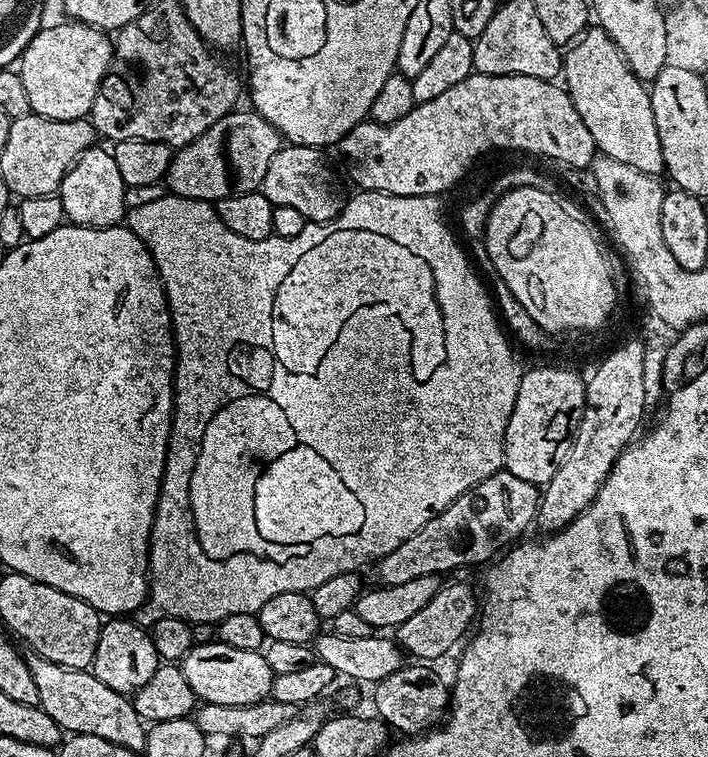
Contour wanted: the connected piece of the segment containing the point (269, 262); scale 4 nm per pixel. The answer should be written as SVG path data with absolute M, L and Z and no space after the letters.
M360 190L360 191L357 191L357 192L356 192L356 193L355 193L355 194L356 194L356 195L357 195L357 196L356 196L356 197L354 197L354 198L353 198L353 200L352 200L352 201L350 201L350 199L349 199L349 200L348 200L348 201L347 201L347 203L345 203L345 204L344 204L344 205L343 205L343 208L342 208L342 210L341 210L341 212L340 212L340 213L338 213L338 214L337 214L337 216L336 216L336 217L335 217L335 218L333 218L333 220L330 220L330 221L326 221L326 222L324 222L324 223L309 223L309 222L308 222L308 223L307 223L307 224L306 224L306 226L305 226L305 228L304 228L304 229L303 229L303 230L302 230L302 232L301 232L301 233L300 233L300 234L297 234L297 235L295 235L295 236L293 236L293 237L280 237L280 236L277 236L277 235L275 235L275 234L273 234L273 235L270 235L270 236L267 236L267 237L266 237L266 238L265 238L265 239L264 239L264 240L251 240L251 239L250 239L250 238L242 238L242 234L234 234L234 230L230 230L230 226L226 226L226 222L222 222L222 218L218 218L218 214L217 214L217 213L216 213L216 209L215 209L215 207L213 207L213 205L212 205L212 204L211 204L211 203L209 203L209 201L206 201L206 200L195 200L195 199L194 199L194 198L182 198L182 197L181 197L181 196L174 196L174 195L171 195L171 194L163 194L163 195L164 195L164 196L156 196L156 197L154 197L154 198L153 198L153 200L144 200L144 201L142 201L142 202L141 202L141 204L136 204L136 205L134 205L134 206L133 206L133 208L132 208L132 205L131 205L131 207L129 207L129 208L128 208L128 209L127 209L127 212L126 212L126 227L127 227L127 228L129 228L129 229L130 229L130 230L131 230L131 231L132 231L132 232L133 232L133 233L134 233L134 234L138 234L138 238L142 238L142 242L143 242L143 243L144 243L144 245L145 245L145 246L146 246L146 247L148 247L148 249L149 249L149 250L150 250L150 254L151 254L151 255L152 255L152 257L153 257L153 258L154 258L154 262L155 262L155 263L156 263L156 269L157 269L157 270L158 270L158 271L159 271L159 272L160 272L160 281L162 281L162 282L163 282L163 284L164 284L164 293L165 293L165 294L166 294L166 298L167 298L167 299L168 299L168 309L169 309L169 310L170 310L170 314L171 314L171 315L172 315L172 333L173 333L173 334L174 334L174 338L175 338L175 339L176 339L176 379L175 379L175 381L174 381L174 383L173 383L173 385L172 385L172 392L173 392L173 394L174 394L174 402L173 402L173 403L172 403L172 411L173 411L173 414L172 414L172 433L171 433L171 434L170 434L170 438L169 438L169 439L168 439L168 461L167 461L167 462L166 462L166 466L165 466L165 467L164 467L164 477L163 477L163 478L162 478L162 482L161 482L161 483L160 483L160 497L159 497L159 498L158 498L158 502L157 502L157 503L156 503L156 517L155 517L155 518L154 518L154 522L153 522L153 523L152 523L152 543L151 543L151 544L149 544L149 546L148 546L148 570L149 570L149 573L150 573L150 595L149 595L149 597L148 597L148 599L147 599L147 600L145 600L145 601L144 601L144 607L143 607L143 608L141 608L141 609L140 609L140 611L139 611L139 613L138 613L138 620L139 620L139 623L140 623L140 624L141 624L141 625L144 625L144 626L151 626L151 625L153 625L153 624L155 624L155 623L156 623L156 621L157 621L157 620L160 620L160 619L162 619L162 618L163 618L163 616L165 616L165 615L166 615L166 616L177 616L177 617L178 617L178 618L182 618L182 619L183 619L183 620L187 620L187 621L188 621L188 623L189 623L189 624L191 624L191 625L193 625L193 626L199 626L199 624L209 624L209 626L215 626L215 625L217 625L217 624L219 624L219 622L220 622L220 620L221 620L221 619L222 619L222 618L230 618L230 614L250 614L250 613L251 613L251 612L254 612L254 613L259 613L259 611L260 611L260 608L261 608L261 607L262 607L262 606L266 606L266 602L270 602L270 598L274 598L274 594L290 594L290 593L291 593L291 592L303 592L303 593L305 593L305 594L308 594L308 593L311 593L311 591L312 591L312 589L314 589L314 588L317 588L317 587L318 587L318 586L322 586L322 582L330 582L330 578L334 578L334 577L335 577L335 576L337 576L337 575L338 575L338 574L342 574L342 573L343 573L343 572L345 572L345 570L356 570L356 569L359 569L359 567L358 567L358 566L359 566L359 564L360 564L360 560L372 560L372 561L371 561L371 562L379 562L379 560L380 560L380 559L382 559L382 557L383 557L383 556L385 556L385 555L386 555L386 554L390 554L390 550L398 550L398 546L402 546L402 542L406 542L406 538L410 538L410 537L411 537L411 536L413 536L413 535L414 535L414 534L418 534L418 530L422 530L422 526L426 526L426 522L430 522L430 518L434 518L434 517L435 517L435 516L437 516L437 515L438 515L438 514L442 514L442 510L446 510L446 509L447 509L447 508L448 508L448 507L449 507L449 506L450 506L450 502L454 502L454 501L455 501L455 500L457 500L457 499L458 499L458 497L459 497L459 496L461 496L461 495L462 495L462 494L466 494L466 490L470 490L470 489L471 489L471 488L473 488L473 487L474 487L474 486L478 486L478 482L482 482L482 481L483 481L483 480L485 480L485 479L486 479L486 478L490 478L490 477L491 477L491 476L493 476L493 474L495 474L495 472L499 472L499 471L501 471L501 469L503 469L503 467L504 467L504 443L505 443L505 442L506 442L506 422L510 422L510 414L511 414L511 413L512 413L512 411L513 411L513 410L514 410L514 402L515 402L515 401L516 401L516 399L517 399L517 398L518 398L518 386L519 386L519 385L520 385L520 377L521 377L521 375L522 375L522 367L521 367L521 368L520 368L520 364L519 364L519 362L518 362L518 361L516 361L516 356L515 356L515 354L514 354L514 353L512 353L512 348L511 348L511 346L510 346L510 345L508 345L508 340L509 340L509 337L508 337L508 336L507 336L507 335L506 335L506 332L505 332L505 329L504 329L504 328L503 328L503 327L502 327L502 320L501 320L501 317L500 317L500 316L499 316L499 315L498 315L498 312L497 312L497 309L496 309L496 308L495 308L495 307L494 307L494 300L493 300L493 297L492 297L492 296L491 296L491 295L490 295L490 292L487 292L487 290L486 290L486 289L484 289L484 288L483 288L483 286L482 286L482 285L480 285L480 280L479 280L479 278L478 278L478 277L476 277L476 272L475 272L475 270L474 270L474 269L472 269L472 264L471 264L471 262L470 262L470 261L468 261L468 256L467 256L467 254L466 254L466 253L464 253L464 252L463 252L463 250L462 250L462 249L460 249L460 244L459 244L459 242L458 242L458 241L456 241L456 240L455 240L455 238L454 238L454 237L452 237L452 232L451 232L451 230L450 230L450 229L448 229L448 224L447 224L447 222L446 222L446 221L444 221L444 216L443 216L443 214L442 214L442 213L440 213L440 204L439 204L439 203L440 203L440 202L441 202L441 201L440 201L440 200L439 200L439 199L437 199L437 197L435 197L435 196L391 196L391 195L390 195L390 194L386 194L386 193L385 193L385 192L366 192L366 191L363 191L363 190Z

